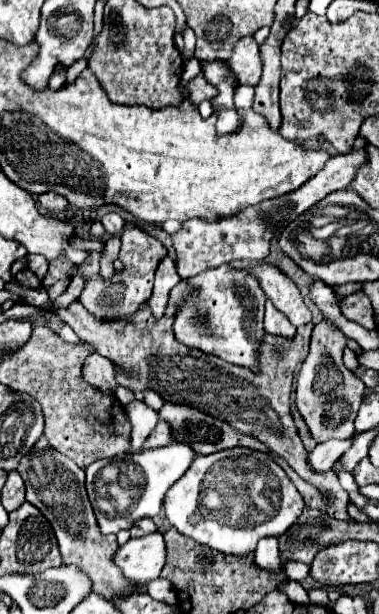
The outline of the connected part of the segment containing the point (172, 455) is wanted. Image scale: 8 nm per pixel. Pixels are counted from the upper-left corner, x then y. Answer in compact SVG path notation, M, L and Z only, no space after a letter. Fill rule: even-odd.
M169 444L169 446L163 446L163 448L143 450L143 452L135 454L135 456L129 456L129 460L143 470L143 474L145 474L145 486L143 486L143 492L141 492L141 496L139 496L139 508L133 508L127 516L119 516L119 518L107 518L107 514L101 514L101 508L97 508L95 476L101 472L101 460L95 462L95 464L91 464L91 466L85 470L85 474L87 474L87 482L89 482L87 486L89 486L91 504L95 506L95 516L97 516L97 522L99 522L99 526L101 526L101 532L103 532L103 534L117 534L117 532L123 530L123 528L131 528L137 520L141 520L141 518L145 518L145 516L149 516L149 518L157 516L159 510L161 510L161 504L163 504L163 496L165 496L167 490L175 484L175 480L179 480L179 478L187 472L187 468L191 466L193 458L195 458L195 452L193 452L187 444Z

